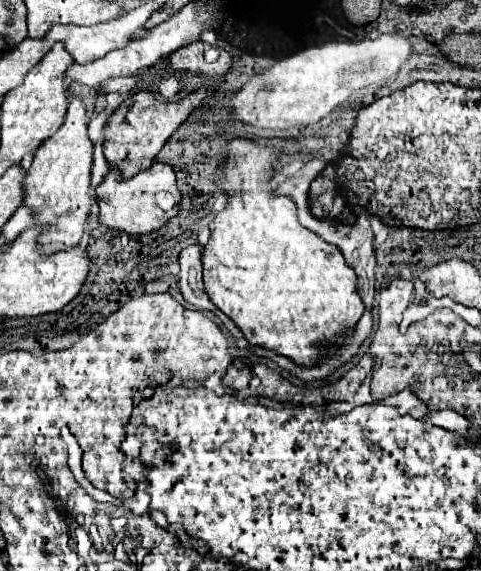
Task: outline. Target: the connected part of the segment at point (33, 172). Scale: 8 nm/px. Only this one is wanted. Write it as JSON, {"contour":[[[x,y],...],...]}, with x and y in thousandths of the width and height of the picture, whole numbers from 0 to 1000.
{"contour":[[[150,170],[133,219],[79,257],[50,317],[50,356],[79,373],[79,391],[96,394],[83,412],[87,443],[146,436],[170,422],[175,387],[187,370],[187,296],[191,247],[183,240],[183,194],[166,170]]]}

